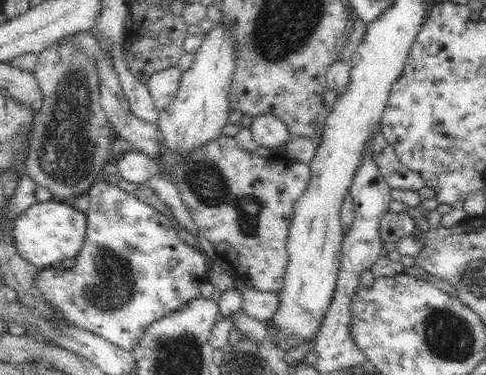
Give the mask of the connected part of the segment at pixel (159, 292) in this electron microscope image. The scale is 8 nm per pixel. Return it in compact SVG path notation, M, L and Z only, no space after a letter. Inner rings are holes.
M112 179L94 183L92 188L88 189L88 196L90 197L90 207L86 213L86 236L82 248L76 255L76 265L72 268L56 266L37 270L32 284L38 289L39 296L41 296L43 300L53 303L55 308L59 310L59 313L63 314L63 317L70 323L73 323L80 329L95 333L103 340L109 341L109 344L117 346L117 348L123 349L124 351L132 351L155 321L160 321L163 317L177 312L186 304L189 304L189 301L200 297L201 285L207 282L205 261L207 261L208 258L207 256L203 257L203 254L187 246L183 240L181 240L178 230L165 214L139 200L135 192L129 193L121 189Z

